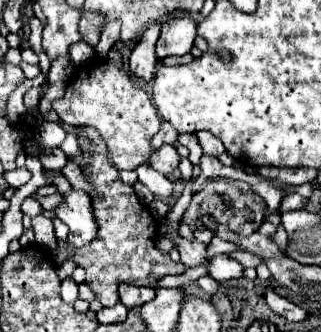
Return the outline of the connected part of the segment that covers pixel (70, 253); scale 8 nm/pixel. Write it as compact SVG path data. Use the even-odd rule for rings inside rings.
M80 127L78 135L84 135L92 141L92 155L84 157L86 161L84 175L94 185L92 205L100 229L98 229L98 237L90 245L80 249L66 247L64 241L58 241L58 249L54 251L54 261L60 265L64 259L74 259L76 265L86 269L86 283L100 299L100 303L104 307L112 307L120 301L118 297L120 283L158 289L158 281L164 275L184 273L184 267L180 263L174 263L170 255L162 255L158 251L156 247L158 223L150 215L150 211L146 211L146 207L138 201L134 187L120 181L118 177L120 171L112 165L108 157L108 147L104 145L104 139L98 135L98 131L92 127Z

